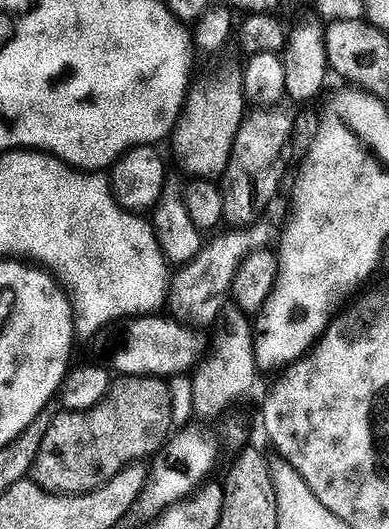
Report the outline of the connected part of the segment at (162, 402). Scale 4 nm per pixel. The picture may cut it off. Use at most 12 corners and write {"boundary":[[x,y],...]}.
{"boundary":[[117,377],[44,428],[32,482],[90,495],[175,427],[164,378]]}

